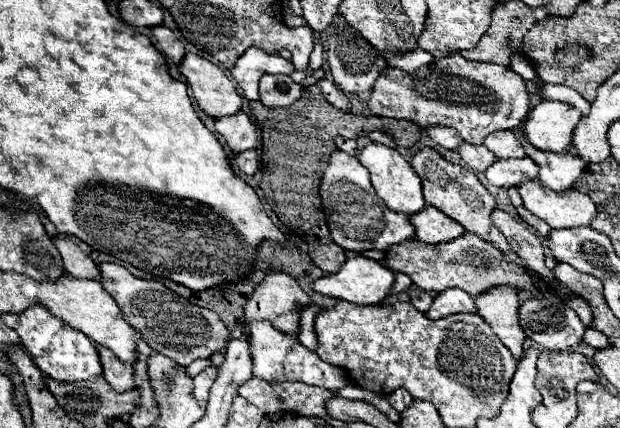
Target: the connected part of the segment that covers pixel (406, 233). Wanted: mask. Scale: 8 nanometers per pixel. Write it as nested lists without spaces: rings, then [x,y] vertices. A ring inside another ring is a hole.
[[[340,149],[332,151],[326,163],[326,169],[320,179],[320,199],[326,223],[330,227],[330,235],[336,245],[346,251],[362,253],[366,249],[388,251],[392,245],[412,239],[412,225],[406,215],[392,213],[384,201],[376,195],[368,169],[360,165],[360,161]]]

